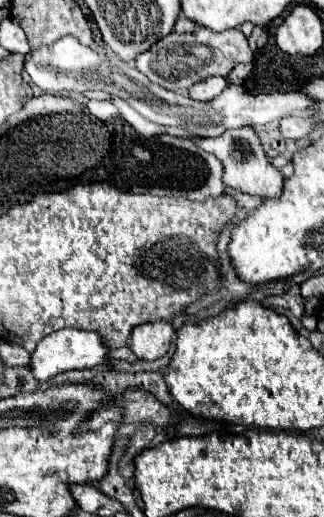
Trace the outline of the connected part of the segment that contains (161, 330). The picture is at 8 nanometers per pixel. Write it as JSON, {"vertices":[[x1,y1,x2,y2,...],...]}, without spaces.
{"vertices":[[168,320,140,324,132,330,132,350,140,360,152,362,168,352,174,336,176,336,174,324]]}

